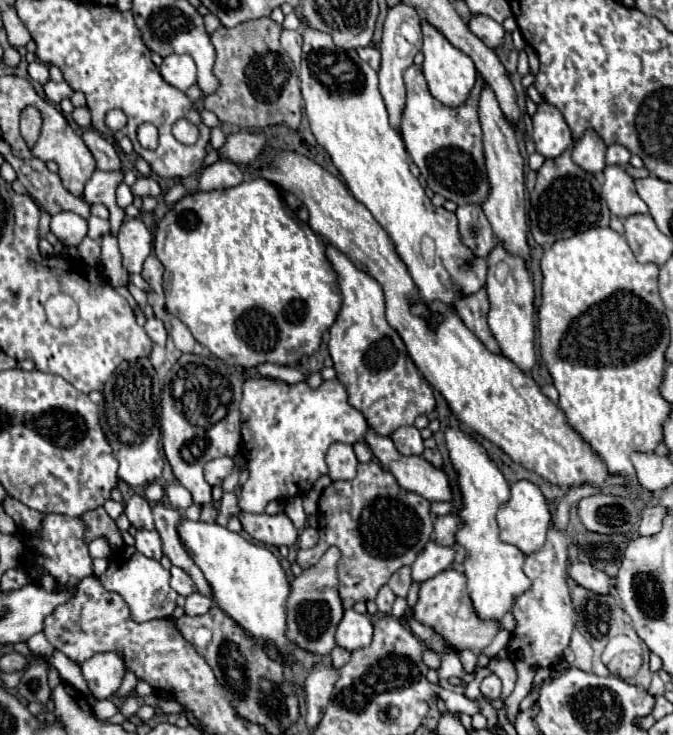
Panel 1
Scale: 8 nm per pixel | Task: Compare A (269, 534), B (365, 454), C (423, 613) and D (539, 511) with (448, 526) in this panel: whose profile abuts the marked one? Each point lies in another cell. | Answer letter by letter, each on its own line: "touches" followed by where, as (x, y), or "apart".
A: apart
B: apart
C: apart
D: apart

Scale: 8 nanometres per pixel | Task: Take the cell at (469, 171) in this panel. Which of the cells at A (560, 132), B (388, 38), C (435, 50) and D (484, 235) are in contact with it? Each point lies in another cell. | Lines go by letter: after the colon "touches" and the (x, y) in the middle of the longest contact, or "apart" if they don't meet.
A: apart
B: touches (405, 96)
C: touches (441, 101)
D: touches (470, 204)

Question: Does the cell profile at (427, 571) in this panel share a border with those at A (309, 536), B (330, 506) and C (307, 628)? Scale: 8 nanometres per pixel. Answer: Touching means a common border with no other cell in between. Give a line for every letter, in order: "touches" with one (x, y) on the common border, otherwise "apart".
A: apart
B: touches (421, 551)
C: apart

